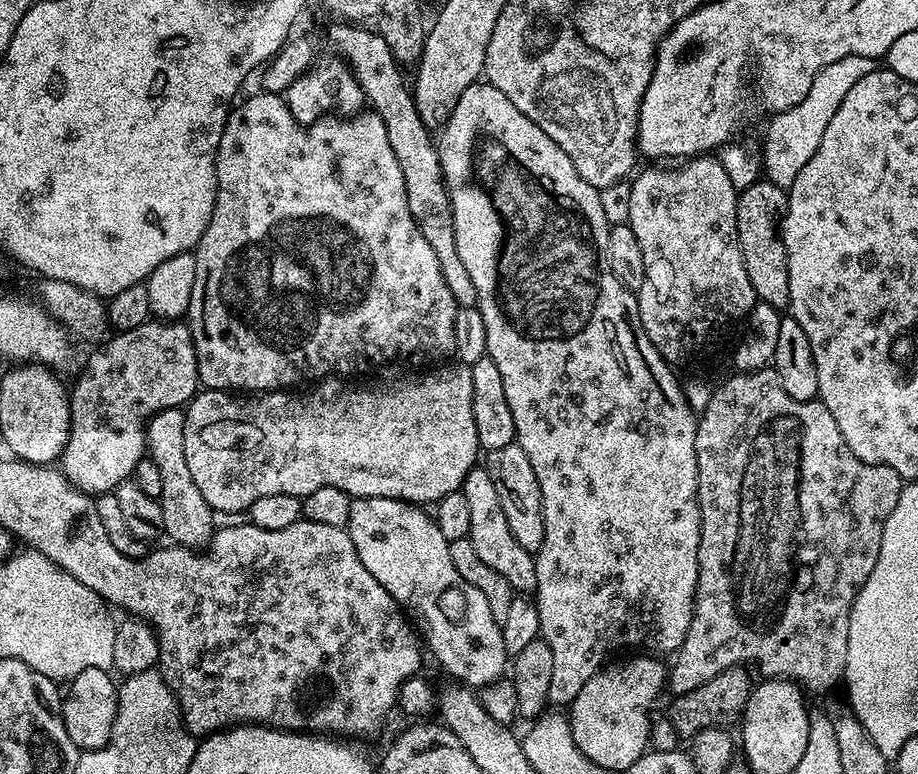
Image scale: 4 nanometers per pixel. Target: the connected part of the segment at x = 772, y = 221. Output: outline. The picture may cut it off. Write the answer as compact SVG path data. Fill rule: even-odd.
M767 178L756 180L750 186L739 189L736 197L736 229L738 246L742 250L742 262L754 286L757 301L769 304L778 310L788 308L790 298L790 266L786 246L782 239L784 211L788 209L788 193L774 186Z

